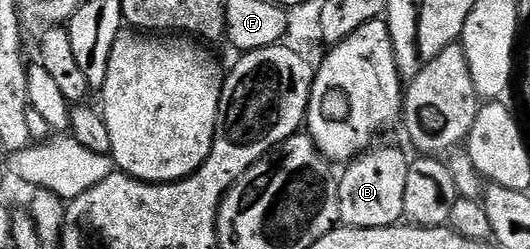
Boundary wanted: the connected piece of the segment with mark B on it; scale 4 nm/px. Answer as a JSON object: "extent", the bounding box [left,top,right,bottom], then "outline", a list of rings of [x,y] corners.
{"extent":[338,145,409,229],"outline":[[[380,145],[372,146],[371,150],[364,151],[358,159],[346,164],[345,170],[347,171],[338,176],[339,181],[339,223],[345,227],[356,227],[357,229],[381,229],[382,227],[396,226],[404,218],[405,211],[405,187],[406,187],[406,175],[409,164],[408,157],[402,155],[395,147],[379,147]]]}

